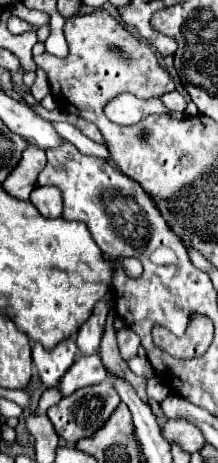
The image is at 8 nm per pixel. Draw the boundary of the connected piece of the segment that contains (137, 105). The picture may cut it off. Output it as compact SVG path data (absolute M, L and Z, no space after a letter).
M123 93L123 95L115 97L115 99L105 107L107 119L111 119L111 121L117 123L117 125L135 125L135 123L139 123L139 121L141 121L145 115L149 115L149 113L169 113L169 115L173 115L173 117L177 117L177 119L183 119L183 117L185 117L185 115L181 115L181 113L171 113L171 111L167 111L159 99L143 101L143 99L133 97L131 93Z

